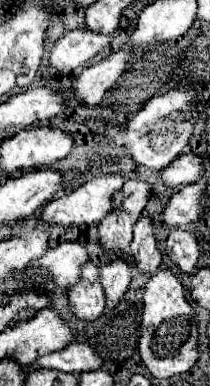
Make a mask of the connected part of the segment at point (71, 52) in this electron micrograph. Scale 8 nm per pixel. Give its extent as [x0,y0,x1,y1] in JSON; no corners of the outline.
[49,29,115,75]

